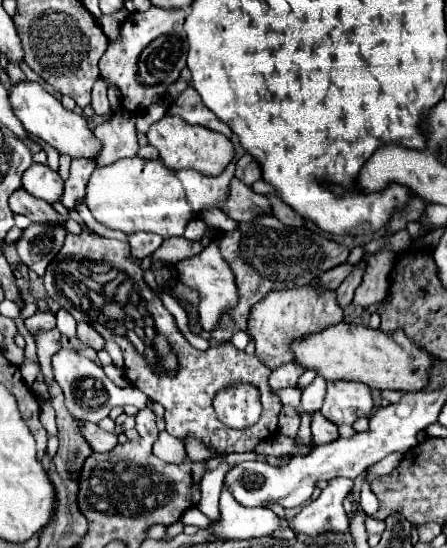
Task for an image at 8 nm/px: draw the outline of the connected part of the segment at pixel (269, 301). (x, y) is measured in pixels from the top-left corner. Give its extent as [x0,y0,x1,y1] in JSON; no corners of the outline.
[248,281,344,369]

